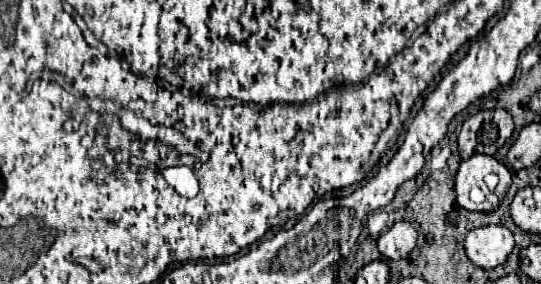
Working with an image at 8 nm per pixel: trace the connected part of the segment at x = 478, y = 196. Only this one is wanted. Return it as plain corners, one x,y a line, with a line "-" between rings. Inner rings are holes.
472,154
468,160
460,162
458,174
456,174
456,202
466,210
484,210
492,212
500,206
506,190
510,188
510,170
500,164
494,156
486,154
-
486,174
498,174
500,182
494,190
488,190
484,184

